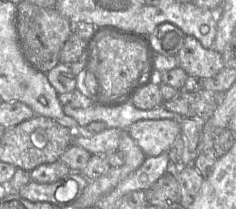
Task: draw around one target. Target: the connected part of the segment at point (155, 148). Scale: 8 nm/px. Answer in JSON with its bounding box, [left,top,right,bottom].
[126,119,180,157]

